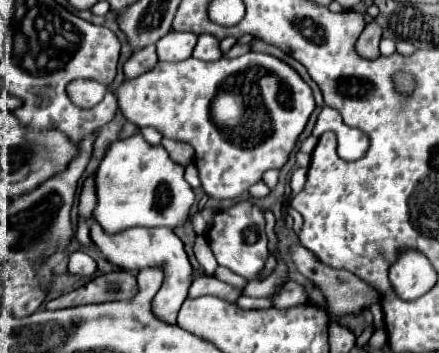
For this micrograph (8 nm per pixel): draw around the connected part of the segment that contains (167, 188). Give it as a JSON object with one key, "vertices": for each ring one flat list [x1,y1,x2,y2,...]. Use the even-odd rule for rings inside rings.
{"vertices":[[140,133,118,139,110,145,96,175,98,205,92,219,106,233,120,233,130,227,170,227,176,229,190,219,194,191,184,179,184,167,174,163,164,147,152,147]]}

